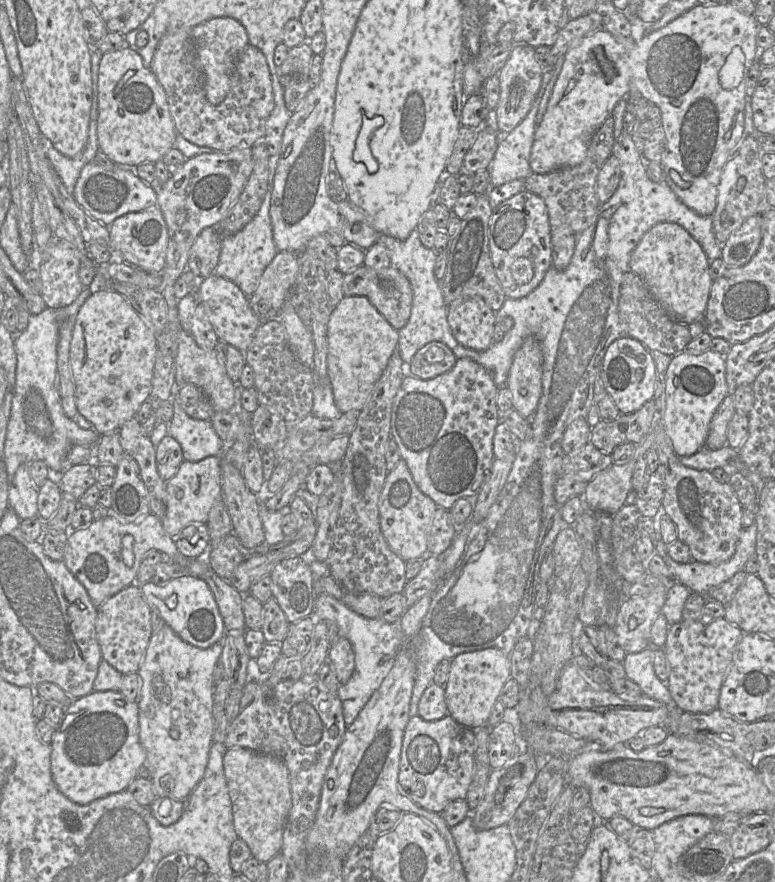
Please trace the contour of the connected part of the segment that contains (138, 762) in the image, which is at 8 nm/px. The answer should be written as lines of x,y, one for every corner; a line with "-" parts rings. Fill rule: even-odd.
119,690
92,691
83,697
73,700
71,704
65,707
50,746
50,771
56,787
63,795
74,803
86,805
98,798
126,790
131,781
136,778
137,771
145,763
146,757
146,751
139,739
139,707
137,701
130,701

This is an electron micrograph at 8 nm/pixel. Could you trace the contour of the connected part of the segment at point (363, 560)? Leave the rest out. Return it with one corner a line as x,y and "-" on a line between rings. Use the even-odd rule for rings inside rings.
396,350
359,413
342,459
342,501
326,564
330,575
350,593
367,592
385,598
401,593
407,583
406,561
397,556
387,544
380,529
378,509
380,494
388,474
385,453
391,438
392,408
406,368
409,368
408,364
402,361

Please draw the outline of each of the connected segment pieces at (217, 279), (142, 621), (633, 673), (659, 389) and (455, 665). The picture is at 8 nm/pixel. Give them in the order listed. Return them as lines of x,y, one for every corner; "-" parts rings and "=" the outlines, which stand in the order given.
215,273
199,279
195,292
192,294
195,294
198,303
204,307
218,339
244,353
261,325
259,318
251,309
249,297
235,283
=
136,582
97,607
96,635
102,659
123,675
138,672
152,633
151,607
=
650,646
639,653
627,653
622,662
626,677
635,682
644,695
663,702
670,711
680,710
671,697
667,684
655,674
653,662
656,649
658,648
=
659,376
654,393
655,413
650,432
659,461
665,471
662,507
677,526
678,540
686,544
694,561
719,564
729,560
736,549
742,526
742,506
727,483
718,482
710,471
683,465
674,451
664,425
665,376
=
498,648
466,652
451,659
448,680
444,685
448,714
460,725
477,730
487,726
494,704
511,677
509,655

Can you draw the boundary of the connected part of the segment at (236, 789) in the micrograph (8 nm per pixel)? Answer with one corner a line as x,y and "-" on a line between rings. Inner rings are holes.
233,747
224,754
224,773
232,803
234,830
248,845
252,857
267,863
281,853
283,833
292,806
287,766
273,754

